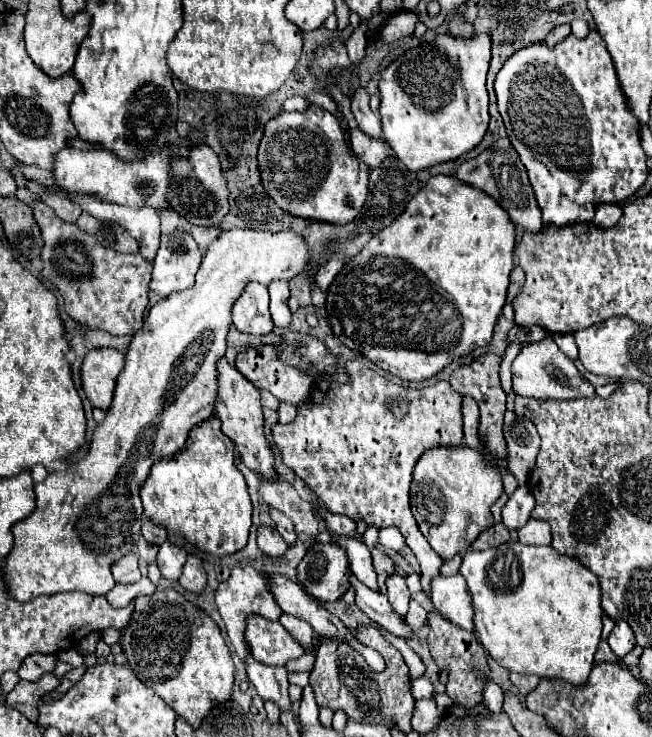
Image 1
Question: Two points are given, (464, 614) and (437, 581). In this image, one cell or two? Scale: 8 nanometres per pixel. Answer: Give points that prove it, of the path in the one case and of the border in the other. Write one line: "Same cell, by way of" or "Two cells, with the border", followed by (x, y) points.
Same cell, by way of (462, 608)

